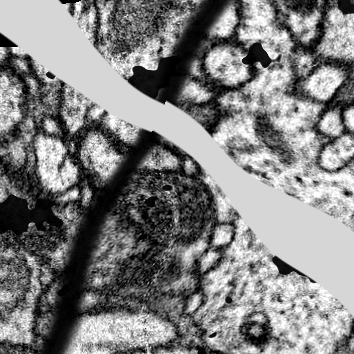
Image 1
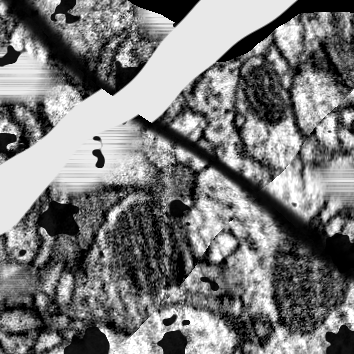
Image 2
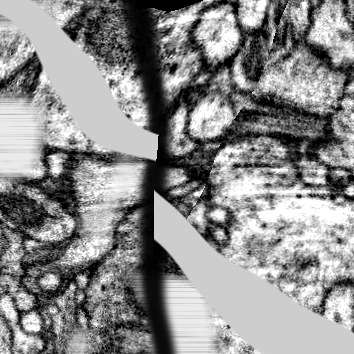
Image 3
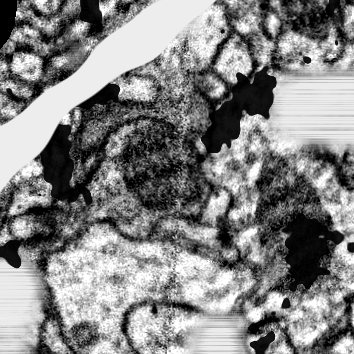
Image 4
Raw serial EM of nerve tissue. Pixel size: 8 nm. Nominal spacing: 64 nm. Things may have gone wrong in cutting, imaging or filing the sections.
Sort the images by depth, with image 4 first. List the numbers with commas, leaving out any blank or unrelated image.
4, 2, 1, 3

